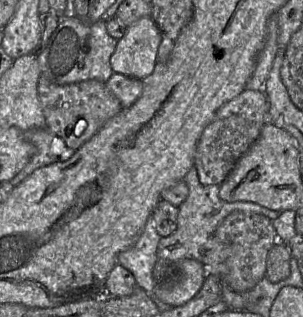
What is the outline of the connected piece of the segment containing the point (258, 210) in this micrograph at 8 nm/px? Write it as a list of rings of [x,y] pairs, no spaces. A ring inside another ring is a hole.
[[[190,168],[184,178],[188,185],[187,198],[179,205],[176,230],[169,236],[161,237],[157,247],[158,258],[176,263],[182,259],[200,261],[200,248],[211,237],[218,225],[232,212],[262,214],[271,220],[276,219],[281,212],[265,208],[257,203],[248,201],[226,202],[219,197],[220,184],[203,185],[199,181],[197,169]]]

